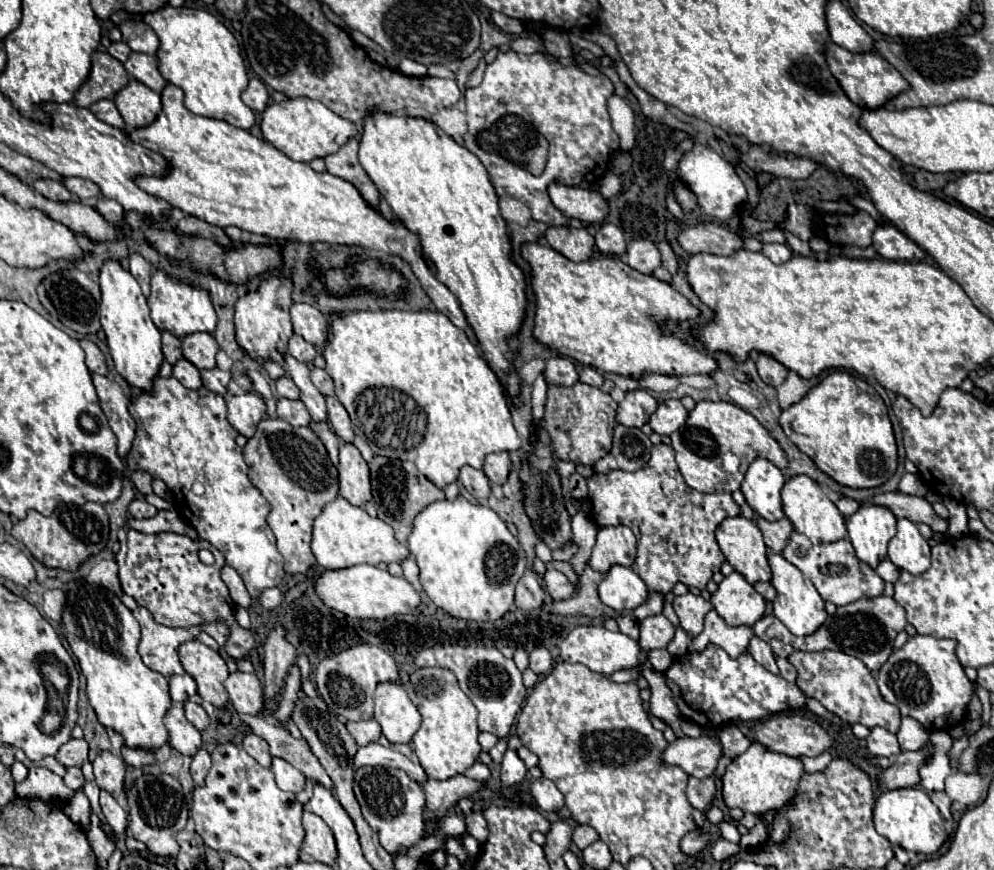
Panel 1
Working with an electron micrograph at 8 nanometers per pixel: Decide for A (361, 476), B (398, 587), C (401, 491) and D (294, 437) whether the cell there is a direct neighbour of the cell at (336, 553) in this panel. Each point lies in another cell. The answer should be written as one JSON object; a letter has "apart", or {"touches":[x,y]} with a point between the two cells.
{"A":{"touches":[350,502]},"B":{"touches":[350,566]},"C":{"touches":[392,530]},"D":{"touches":[312,527]}}

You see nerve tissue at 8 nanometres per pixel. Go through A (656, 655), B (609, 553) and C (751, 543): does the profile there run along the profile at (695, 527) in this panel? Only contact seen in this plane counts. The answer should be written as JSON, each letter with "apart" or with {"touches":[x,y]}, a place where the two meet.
{"A":"apart","B":{"touches":[632,532]},"C":{"touches":[716,537]}}

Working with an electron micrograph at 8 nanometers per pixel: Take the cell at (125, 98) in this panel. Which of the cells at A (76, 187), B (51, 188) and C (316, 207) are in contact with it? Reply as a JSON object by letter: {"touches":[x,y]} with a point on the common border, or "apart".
{"A":"apart","B":"apart","C":{"touches":[153,120]}}

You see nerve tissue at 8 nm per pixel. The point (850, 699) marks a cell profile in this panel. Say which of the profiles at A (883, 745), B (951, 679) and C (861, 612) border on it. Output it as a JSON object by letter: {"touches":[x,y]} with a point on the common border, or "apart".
{"A":{"touches":[884,728]},"B":{"touches":[884,698]},"C":{"touches":[840,650]}}

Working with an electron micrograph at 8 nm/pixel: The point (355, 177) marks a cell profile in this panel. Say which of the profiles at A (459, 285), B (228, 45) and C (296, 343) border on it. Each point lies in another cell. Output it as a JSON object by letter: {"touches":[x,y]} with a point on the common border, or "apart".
{"A":{"touches":[364,168]},"B":"apart","C":"apart"}

